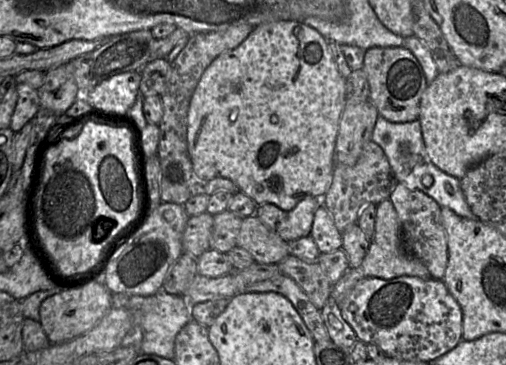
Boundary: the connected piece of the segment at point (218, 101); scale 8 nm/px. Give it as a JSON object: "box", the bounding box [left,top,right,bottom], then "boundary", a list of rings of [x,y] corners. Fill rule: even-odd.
{"box":[187,21,346,211],"boundary":[[[277,21],[256,26],[238,47],[223,52],[211,62],[194,90],[187,114],[187,148],[193,170],[205,180],[218,177],[229,179],[237,185],[240,192],[258,205],[274,204],[284,211],[292,210],[306,197],[325,195],[333,179],[336,138],[346,100],[346,78],[337,68],[328,40],[317,30],[299,21]]]}

